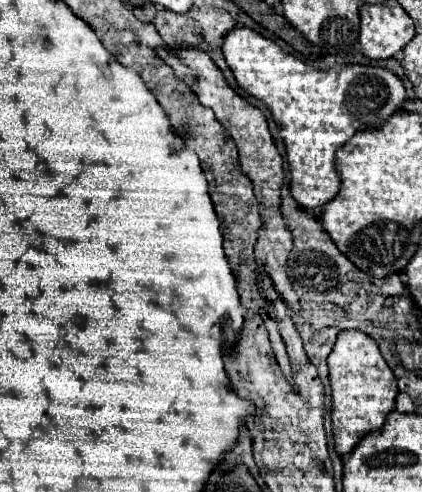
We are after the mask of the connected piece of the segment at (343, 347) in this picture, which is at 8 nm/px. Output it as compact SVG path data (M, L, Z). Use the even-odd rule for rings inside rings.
M346 330L338 334L338 340L328 356L328 378L330 378L330 396L332 396L332 434L334 434L334 450L344 456L354 450L354 446L370 432L382 428L388 412L394 408L394 400L398 394L396 378L390 366L384 362L376 342L358 332Z

